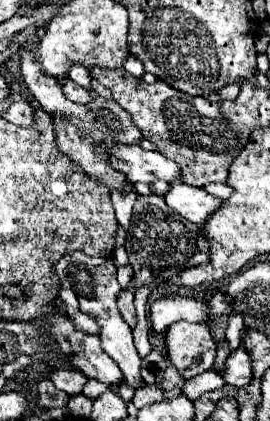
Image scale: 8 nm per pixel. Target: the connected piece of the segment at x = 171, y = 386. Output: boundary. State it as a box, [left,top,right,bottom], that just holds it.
[160,364,184,398]

